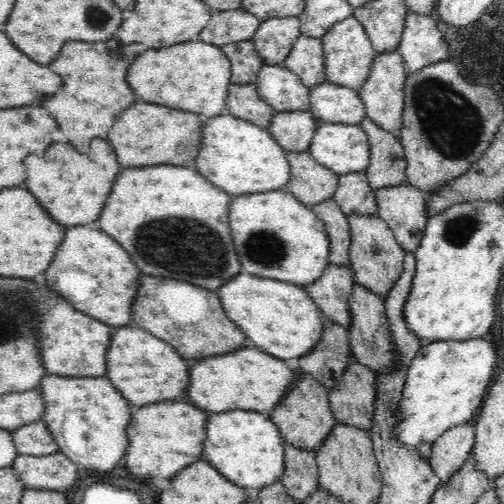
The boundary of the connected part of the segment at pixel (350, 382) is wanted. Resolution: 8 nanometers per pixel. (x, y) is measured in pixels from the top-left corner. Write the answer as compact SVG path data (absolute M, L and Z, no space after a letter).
M352 356L342 378L329 390L329 403L339 421L370 431L376 400L376 379L372 369Z

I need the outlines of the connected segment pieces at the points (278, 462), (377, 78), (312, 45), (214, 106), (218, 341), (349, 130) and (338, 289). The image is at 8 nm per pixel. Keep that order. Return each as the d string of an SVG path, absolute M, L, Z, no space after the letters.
M233 410L209 413L201 458L230 482L244 488L259 488L280 481L284 472L284 447L278 427L267 414Z
M384 51L377 53L372 63L372 72L362 84L357 94L366 105L367 116L370 117L380 128L400 138L403 127L404 113L404 86L408 80L408 71L402 55L397 51Z
M302 34L298 36L282 66L297 74L308 89L316 88L327 81L321 39Z
M186 41L170 48L144 50L128 69L128 84L136 96L168 108L192 112L204 121L228 114L228 88L232 84L230 61L221 47L204 41Z
M140 275L131 315L132 324L172 346L176 353L190 363L214 355L236 352L238 348L246 348L244 340L247 336L226 316L217 293L188 282L152 275Z
M322 123L316 127L309 153L336 175L364 171L370 162L370 141L358 125Z
M329 262L318 280L300 287L313 298L326 319L347 330L352 324L349 298L354 283L353 272L348 265Z

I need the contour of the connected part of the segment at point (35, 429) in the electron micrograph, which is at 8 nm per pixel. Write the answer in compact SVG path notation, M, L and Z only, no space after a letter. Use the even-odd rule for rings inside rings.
M41 420L15 428L11 435L20 455L46 456L59 451L58 443Z

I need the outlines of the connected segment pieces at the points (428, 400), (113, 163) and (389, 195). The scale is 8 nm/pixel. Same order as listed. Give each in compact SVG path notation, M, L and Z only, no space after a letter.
M489 337L474 340L438 340L422 345L411 360L402 398L397 410L393 431L395 439L408 448L416 448L423 442L433 443L449 428L467 423L481 409L487 388L495 377L498 364L498 347Z
M94 138L90 142L90 154L80 154L70 144L50 144L42 156L30 154L24 160L26 164L26 190L42 204L42 209L64 227L87 225L100 218L106 200L112 190L112 184L120 170L112 146Z
M408 182L381 187L374 193L378 203L377 216L390 227L400 246L415 254L430 218L426 211L427 193Z

